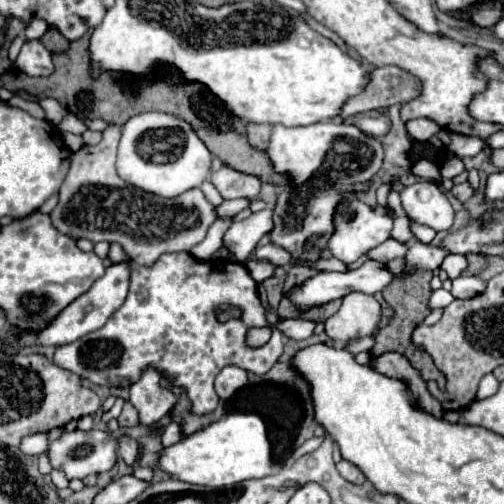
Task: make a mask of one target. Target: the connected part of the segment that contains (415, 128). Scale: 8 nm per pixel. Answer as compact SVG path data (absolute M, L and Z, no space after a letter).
M416 118L416 120L410 120L406 124L406 130L410 132L410 136L418 142L426 142L430 140L434 134L438 134L442 128L436 126L436 122L428 120L428 118Z

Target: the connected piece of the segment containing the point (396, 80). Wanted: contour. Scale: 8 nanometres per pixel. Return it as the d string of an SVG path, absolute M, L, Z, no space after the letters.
M398 66L374 68L368 86L360 94L356 94L356 98L348 98L348 102L344 102L338 118L344 120L358 112L382 110L392 104L404 104L416 98L420 90L422 90L420 80L400 70Z

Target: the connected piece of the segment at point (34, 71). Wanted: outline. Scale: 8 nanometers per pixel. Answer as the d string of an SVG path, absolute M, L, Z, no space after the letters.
M40 40L24 42L24 46L16 58L16 68L26 72L28 76L52 76L54 74L52 56L40 44Z

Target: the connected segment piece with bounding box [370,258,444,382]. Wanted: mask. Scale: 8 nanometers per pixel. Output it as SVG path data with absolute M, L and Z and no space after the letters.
M396 258L392 262L386 264L388 270L394 274L394 280L392 284L388 284L384 290L382 290L382 296L384 300L394 308L394 318L388 322L388 326L380 328L380 332L376 334L376 344L374 348L370 350L372 356L380 356L384 352L390 352L390 350L396 350L396 352L402 352L408 356L408 360L412 362L414 368L418 368L422 372L422 378L424 380L444 380L444 374L440 374L440 370L436 370L432 358L428 354L424 354L424 350L420 350L418 346L412 346L412 330L424 322L424 318L430 314L430 306L428 306L428 300L430 300L430 294L432 294L432 288L430 288L430 280L432 280L432 272L430 270L418 270L418 272L412 272L408 274L406 272L406 266L404 266L404 258Z

